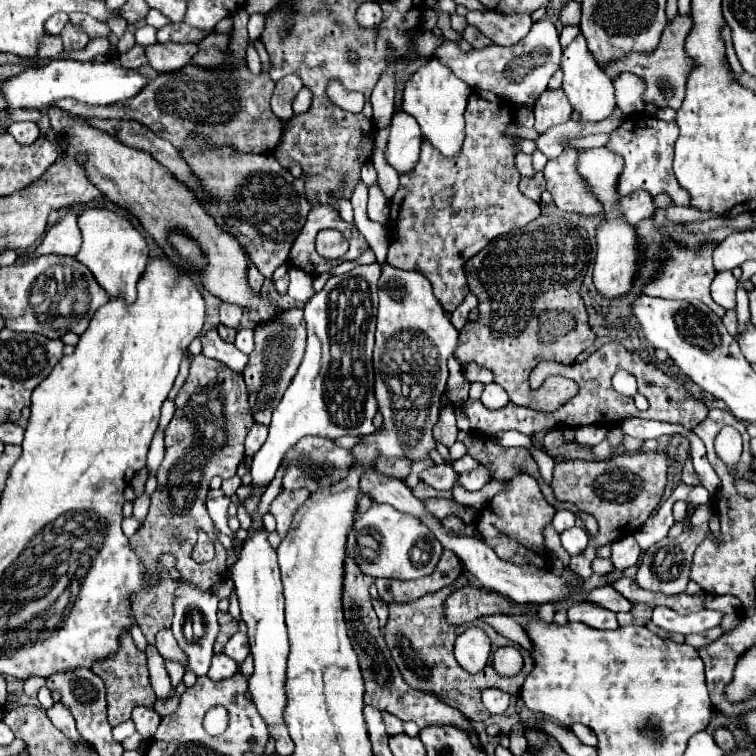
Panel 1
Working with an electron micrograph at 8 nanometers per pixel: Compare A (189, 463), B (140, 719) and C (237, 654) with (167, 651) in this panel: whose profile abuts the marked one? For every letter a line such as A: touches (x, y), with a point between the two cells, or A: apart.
A: touches (158, 632)
B: apart
C: apart

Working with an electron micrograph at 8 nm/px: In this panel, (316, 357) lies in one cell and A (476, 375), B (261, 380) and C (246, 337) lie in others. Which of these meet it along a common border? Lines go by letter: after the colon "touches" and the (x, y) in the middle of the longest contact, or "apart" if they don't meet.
A: apart
B: touches (298, 366)
C: apart

